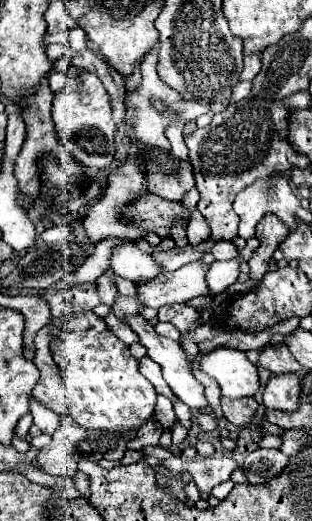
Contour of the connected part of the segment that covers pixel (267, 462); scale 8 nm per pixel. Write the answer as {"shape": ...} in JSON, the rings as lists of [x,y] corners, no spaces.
{"shape":[[[259,448],[243,460],[241,470],[245,472],[249,484],[263,484],[269,478],[277,476],[287,466],[287,462],[289,462],[289,456],[285,456],[281,450]]]}

